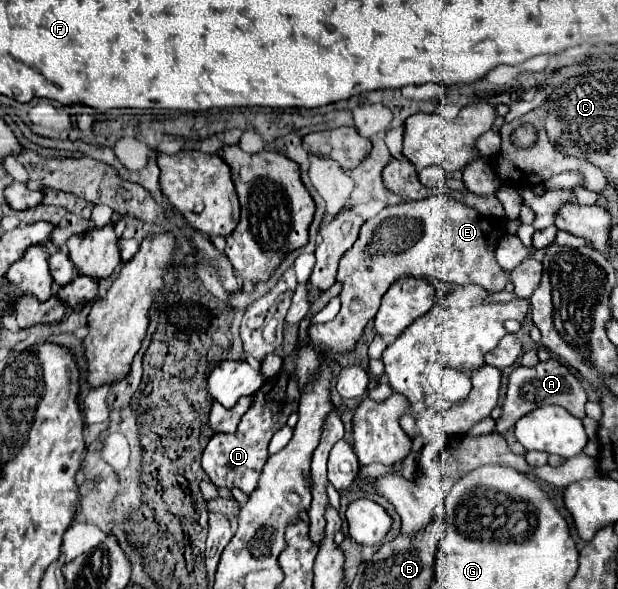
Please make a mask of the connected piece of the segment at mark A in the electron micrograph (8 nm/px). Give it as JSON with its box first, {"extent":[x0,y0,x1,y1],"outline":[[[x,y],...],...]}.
{"extent":[496,359,586,433],"outline":[[[548,359],[542,361],[534,367],[516,367],[510,377],[508,377],[508,393],[502,405],[502,417],[496,421],[496,433],[504,433],[508,427],[512,427],[520,417],[526,413],[534,411],[536,407],[544,405],[560,405],[574,413],[574,417],[582,419],[584,405],[586,405],[586,393],[580,385],[580,381],[558,361],[558,359]]]}

